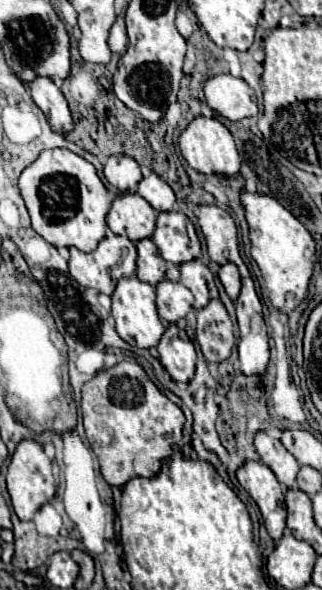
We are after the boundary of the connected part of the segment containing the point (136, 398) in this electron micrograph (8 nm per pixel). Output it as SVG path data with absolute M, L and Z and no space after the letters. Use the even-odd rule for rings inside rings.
M122 360L112 368L100 370L92 380L82 386L82 418L86 428L86 438L98 456L100 472L110 486L124 486L136 476L154 476L160 472L162 460L172 456L172 446L182 438L184 414L170 402L156 384L146 376L140 364Z

